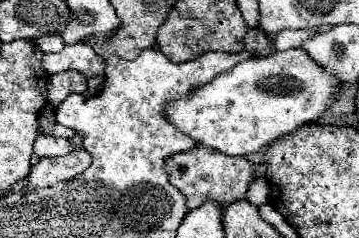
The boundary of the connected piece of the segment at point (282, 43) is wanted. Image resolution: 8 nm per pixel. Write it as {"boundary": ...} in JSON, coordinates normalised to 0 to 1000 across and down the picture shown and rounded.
{"boundary":[[[850,122],[850,130],[783,130],[777,147],[760,155],[760,206],[766,214],[794,214],[794,206],[811,206],[811,197],[833,197],[872,139],[877,139],[872,122]]]}

